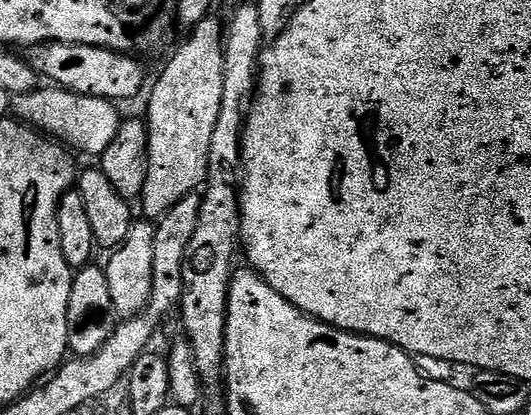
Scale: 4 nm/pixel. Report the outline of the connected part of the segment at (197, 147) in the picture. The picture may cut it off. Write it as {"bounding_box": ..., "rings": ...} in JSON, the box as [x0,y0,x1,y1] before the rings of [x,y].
{"bounding_box":[138,16,224,220],"rings":[[[216,16],[203,18],[196,26],[191,27],[188,39],[181,44],[176,50],[176,55],[169,60],[164,66],[164,71],[160,74],[160,79],[152,86],[152,95],[148,98],[148,118],[146,117],[146,125],[148,128],[148,167],[146,168],[146,176],[144,177],[144,187],[138,199],[138,206],[144,209],[143,217],[148,220],[159,220],[166,216],[166,212],[170,212],[170,208],[174,208],[174,204],[178,204],[178,200],[182,200],[186,196],[197,193],[203,187],[208,176],[208,161],[210,160],[210,140],[214,136],[214,124],[218,124],[218,112],[222,108],[222,80],[224,79],[224,39],[222,37],[222,22],[220,24]]]}

